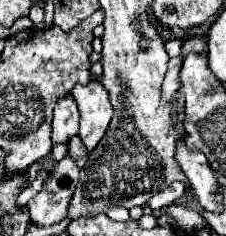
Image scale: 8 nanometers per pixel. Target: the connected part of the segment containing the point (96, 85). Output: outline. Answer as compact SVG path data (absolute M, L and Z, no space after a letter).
M91 78L89 84L77 84L71 90L79 114L81 114L81 128L79 138L83 140L85 148L91 152L95 144L103 138L111 118L113 118L113 106L109 104L109 92L105 90L101 78Z

